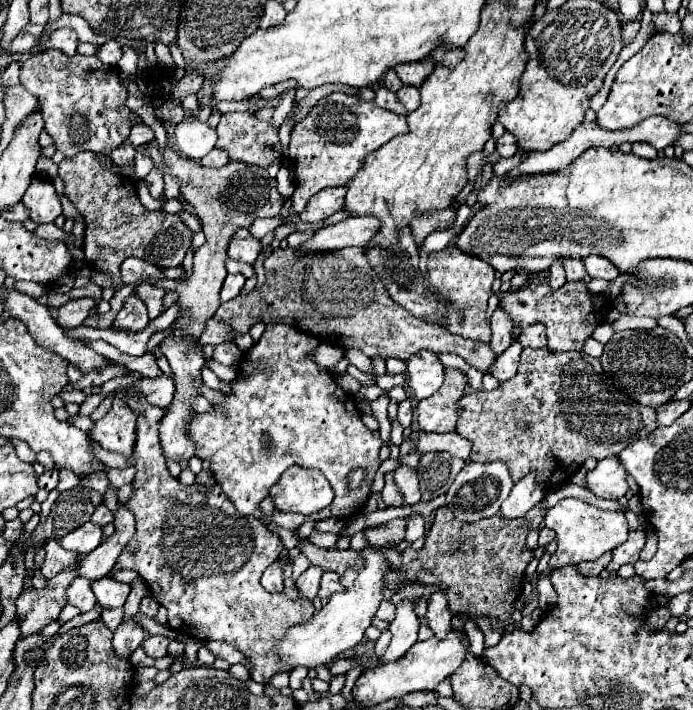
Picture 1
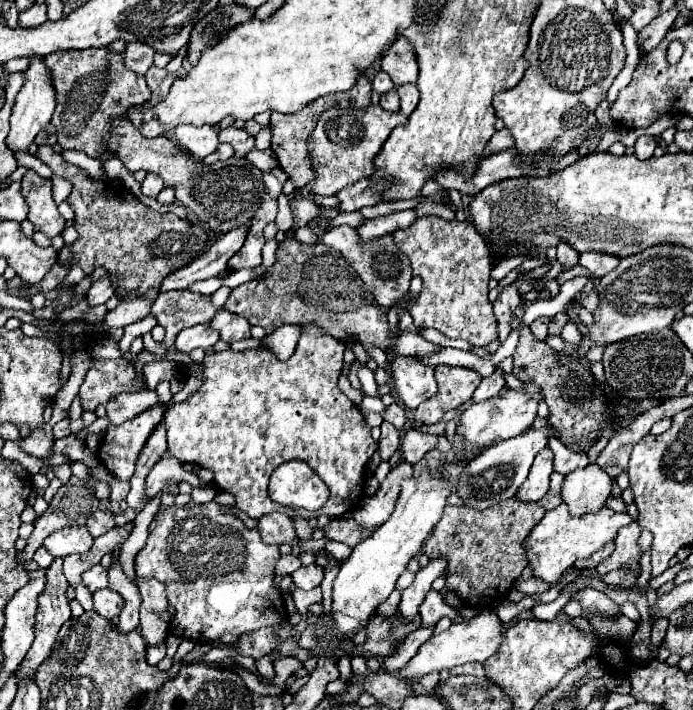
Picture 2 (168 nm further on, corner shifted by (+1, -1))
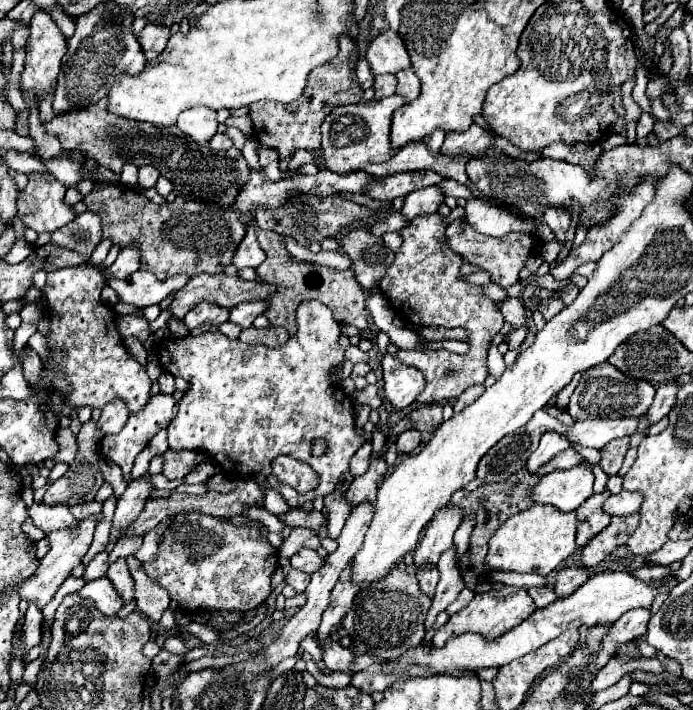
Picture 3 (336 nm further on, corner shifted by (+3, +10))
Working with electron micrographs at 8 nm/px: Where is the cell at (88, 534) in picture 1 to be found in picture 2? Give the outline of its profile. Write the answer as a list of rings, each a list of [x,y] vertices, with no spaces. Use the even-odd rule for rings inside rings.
[[[66,527],[56,533],[52,533],[46,541],[44,547],[54,555],[54,557],[66,557],[72,553],[86,553],[92,547],[94,537],[86,527]]]

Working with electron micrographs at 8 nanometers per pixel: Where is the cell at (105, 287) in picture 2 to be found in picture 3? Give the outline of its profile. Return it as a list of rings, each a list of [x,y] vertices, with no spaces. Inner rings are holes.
[[[130,244],[120,250],[116,262],[108,268],[108,274],[116,278],[126,278],[138,268],[140,268],[140,250],[138,250],[138,244]]]

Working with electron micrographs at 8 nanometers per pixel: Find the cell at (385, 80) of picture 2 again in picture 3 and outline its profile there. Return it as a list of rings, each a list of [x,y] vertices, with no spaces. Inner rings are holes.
[[[360,56],[360,60],[358,60],[354,72],[356,72],[356,82],[360,84],[362,90],[372,88],[372,84],[374,84],[374,74],[370,72],[370,68],[368,68],[368,60],[366,60],[364,56]]]

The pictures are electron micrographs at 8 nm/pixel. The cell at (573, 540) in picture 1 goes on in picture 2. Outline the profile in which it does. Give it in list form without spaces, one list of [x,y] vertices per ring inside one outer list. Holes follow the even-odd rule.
[[[566,503],[554,507],[544,515],[544,519],[530,531],[526,539],[526,551],[528,559],[534,567],[534,575],[540,577],[546,583],[556,583],[578,559],[588,559],[592,553],[606,547],[610,541],[616,539],[618,529],[624,525],[630,525],[632,517],[628,513],[616,513],[608,507],[600,509],[598,513],[586,513],[586,515],[570,515]]]

